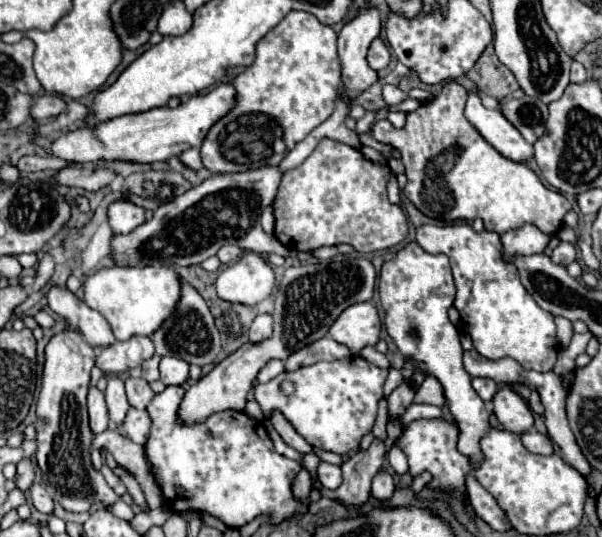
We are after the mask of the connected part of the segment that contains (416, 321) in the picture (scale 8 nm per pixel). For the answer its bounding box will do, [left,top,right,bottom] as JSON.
[379,243,489,461]

